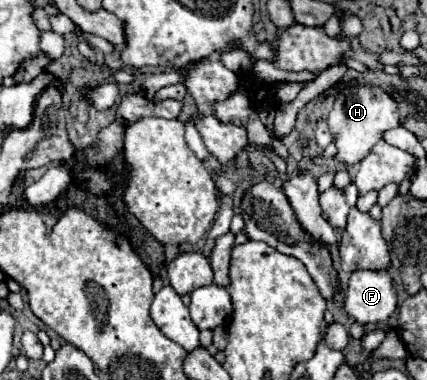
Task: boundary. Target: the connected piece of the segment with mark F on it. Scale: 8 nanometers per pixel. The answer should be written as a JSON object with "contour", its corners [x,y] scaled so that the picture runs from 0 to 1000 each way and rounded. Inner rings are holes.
{"contour":[[[834,711],[806,784],[810,821],[843,853],[904,847],[927,816],[927,758],[909,711]]]}

